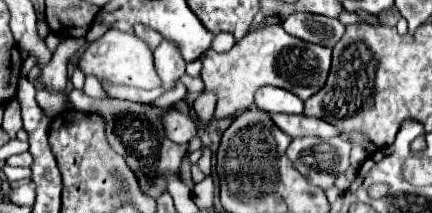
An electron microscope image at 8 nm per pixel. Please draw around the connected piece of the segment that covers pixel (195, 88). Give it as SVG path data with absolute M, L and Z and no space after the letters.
M182 75L180 81L186 85L186 91L188 91L188 99L196 99L200 93L202 93L202 81L200 79L194 79L190 75Z

